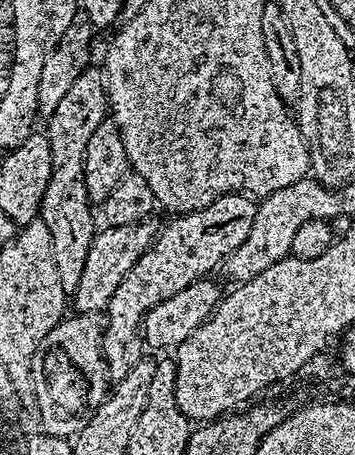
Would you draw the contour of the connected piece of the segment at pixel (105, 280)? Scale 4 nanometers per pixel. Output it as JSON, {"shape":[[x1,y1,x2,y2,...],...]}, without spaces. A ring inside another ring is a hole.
{"shape":[[143,221,127,227,101,228,102,232,94,239,94,244,86,251,86,264,82,267,82,276,78,279,78,292,73,292,72,307,78,311,101,312,107,306,109,298,124,279,125,274,132,269,138,258,150,246,156,235,153,222]]}

